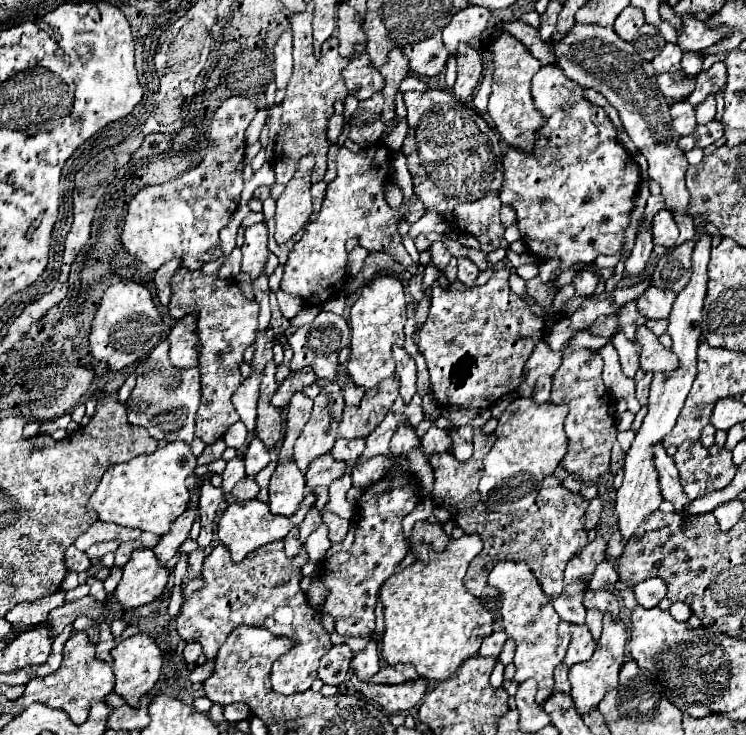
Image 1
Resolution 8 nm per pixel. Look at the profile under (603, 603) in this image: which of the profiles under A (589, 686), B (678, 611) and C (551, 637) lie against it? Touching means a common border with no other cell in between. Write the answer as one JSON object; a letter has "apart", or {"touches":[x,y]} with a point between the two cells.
{"A":{"touches":[611,614]},"B":"apart","C":"apart"}

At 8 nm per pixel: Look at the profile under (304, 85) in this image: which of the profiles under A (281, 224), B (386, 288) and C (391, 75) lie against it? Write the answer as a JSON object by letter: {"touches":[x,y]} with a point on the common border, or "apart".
{"A":{"touches":[312,168]},"B":"apart","C":"apart"}

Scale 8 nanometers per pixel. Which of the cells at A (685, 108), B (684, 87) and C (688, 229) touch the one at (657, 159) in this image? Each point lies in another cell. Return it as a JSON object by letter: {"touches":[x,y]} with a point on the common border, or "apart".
{"A":{"touches":[672,124]},"B":{"touches":[660,89]},"C":{"touches":[679,211]}}

